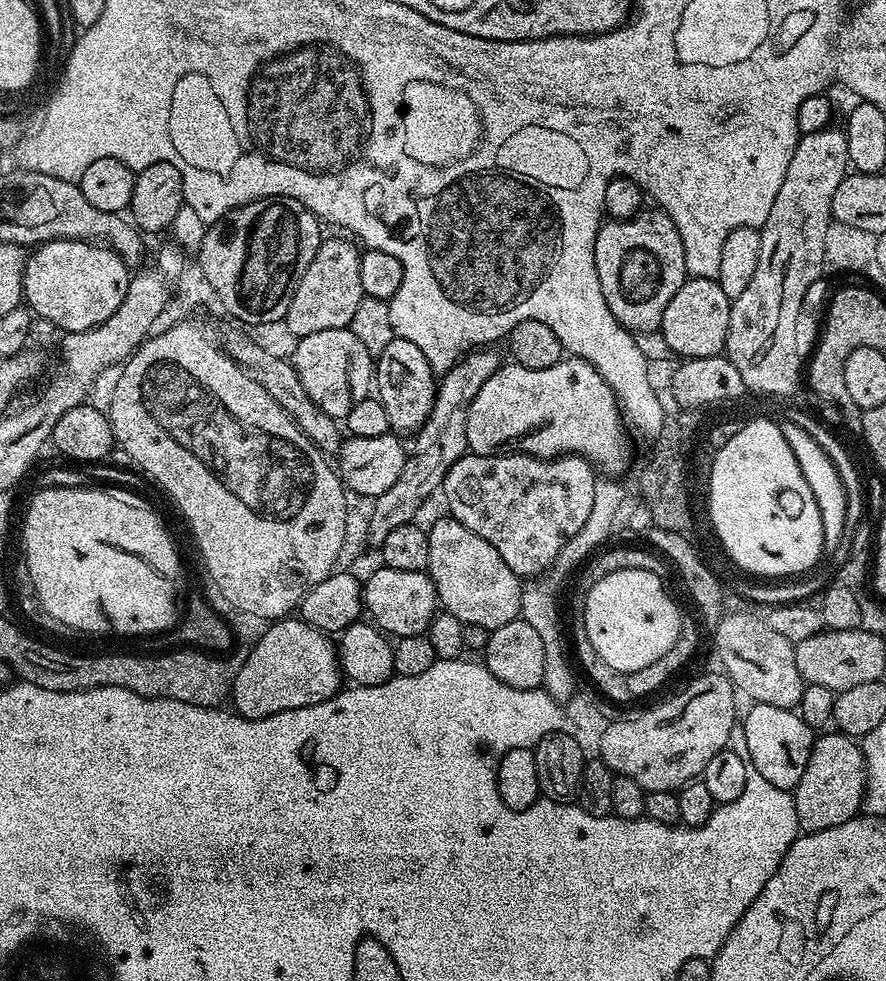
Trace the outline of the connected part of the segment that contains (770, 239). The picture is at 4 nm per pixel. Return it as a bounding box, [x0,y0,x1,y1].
[724,126,850,396]

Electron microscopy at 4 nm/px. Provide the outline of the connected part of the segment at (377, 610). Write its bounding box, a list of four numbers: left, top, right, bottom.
[362,566,438,638]

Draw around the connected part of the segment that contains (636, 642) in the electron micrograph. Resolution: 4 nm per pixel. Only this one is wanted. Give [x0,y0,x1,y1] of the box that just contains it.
[582,570,680,674]

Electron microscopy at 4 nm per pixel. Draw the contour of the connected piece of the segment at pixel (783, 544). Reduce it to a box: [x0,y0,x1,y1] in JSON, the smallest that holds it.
[711,420,824,578]

